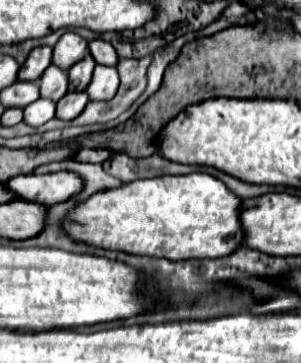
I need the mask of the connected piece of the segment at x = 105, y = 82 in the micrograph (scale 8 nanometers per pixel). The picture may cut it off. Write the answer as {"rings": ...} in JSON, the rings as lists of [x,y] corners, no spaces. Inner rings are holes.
{"rings":[[[97,65],[93,71],[93,79],[87,87],[87,95],[91,101],[109,101],[109,99],[113,99],[117,87],[119,87],[117,69]]]}

